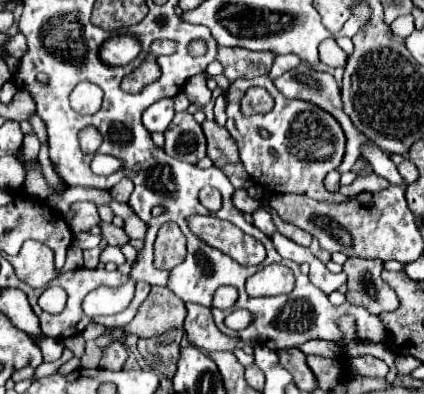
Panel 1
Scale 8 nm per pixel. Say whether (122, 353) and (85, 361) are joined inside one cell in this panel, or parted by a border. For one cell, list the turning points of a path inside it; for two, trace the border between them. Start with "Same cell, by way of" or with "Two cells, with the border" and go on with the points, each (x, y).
Two cells, with the border (99, 367), (99, 361), (102, 355), (102, 350), (106, 348), (106, 346), (109, 346), (112, 342)

